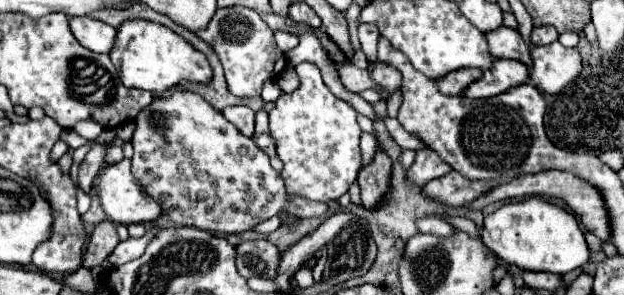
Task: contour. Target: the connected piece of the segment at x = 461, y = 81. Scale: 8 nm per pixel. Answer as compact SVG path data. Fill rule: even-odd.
M460 69L456 73L448 73L442 79L436 79L436 85L442 95L460 95L470 81L476 81L476 77L482 77L482 69Z

